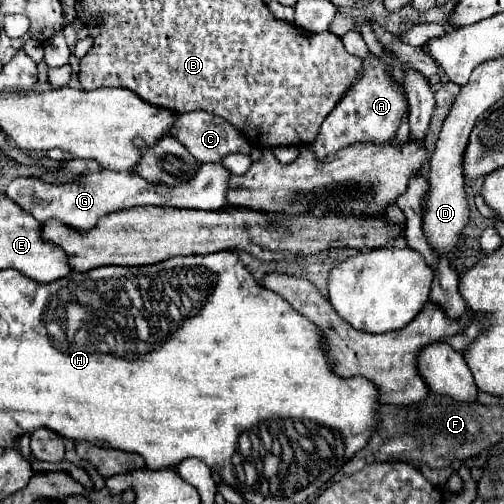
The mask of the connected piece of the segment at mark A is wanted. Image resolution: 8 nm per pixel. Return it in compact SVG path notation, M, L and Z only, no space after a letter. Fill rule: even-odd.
M369 53L363 59L361 75L357 75L353 87L341 97L341 103L337 103L337 107L325 117L317 139L309 143L309 147L317 161L325 161L329 155L353 143L391 143L407 113L409 105L401 85L391 77L385 63L377 55Z

